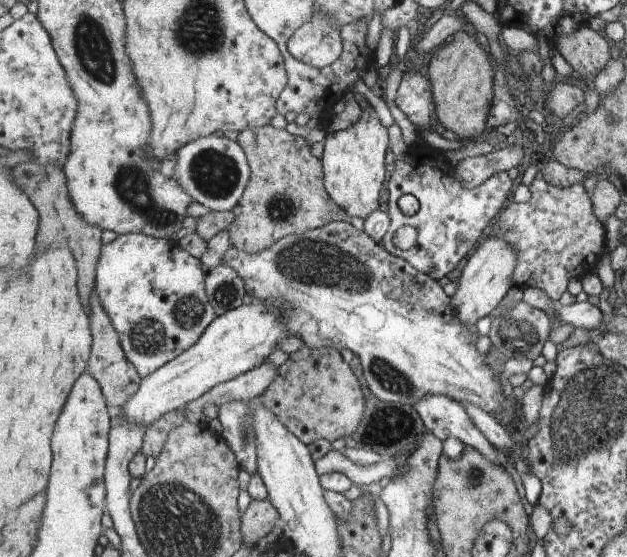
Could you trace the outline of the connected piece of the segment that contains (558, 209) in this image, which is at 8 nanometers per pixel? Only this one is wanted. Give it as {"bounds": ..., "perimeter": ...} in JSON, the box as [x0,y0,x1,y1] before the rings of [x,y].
{"bounds":[487,175,606,301],"perimeter":[[[539,175],[529,188],[531,198],[524,203],[510,202],[487,236],[502,235],[518,249],[521,260],[514,272],[514,286],[538,287],[556,301],[568,291],[572,279],[582,281],[596,273],[606,253],[606,229],[594,213],[593,201],[583,184],[559,188]]]}

